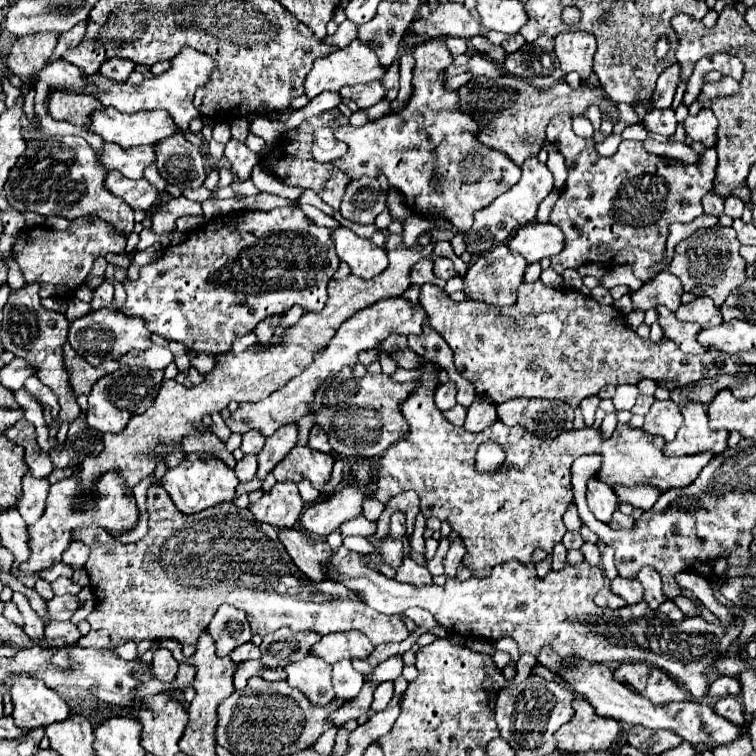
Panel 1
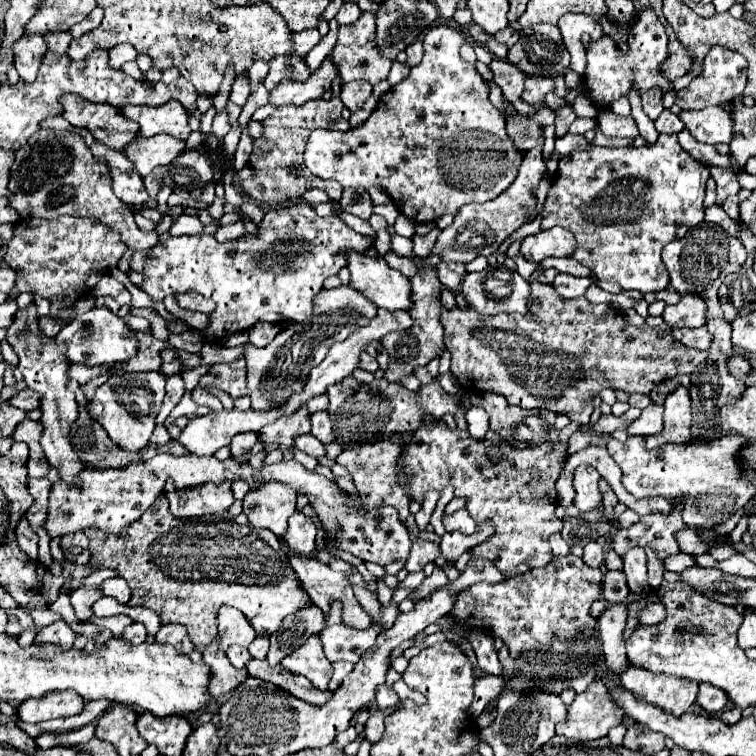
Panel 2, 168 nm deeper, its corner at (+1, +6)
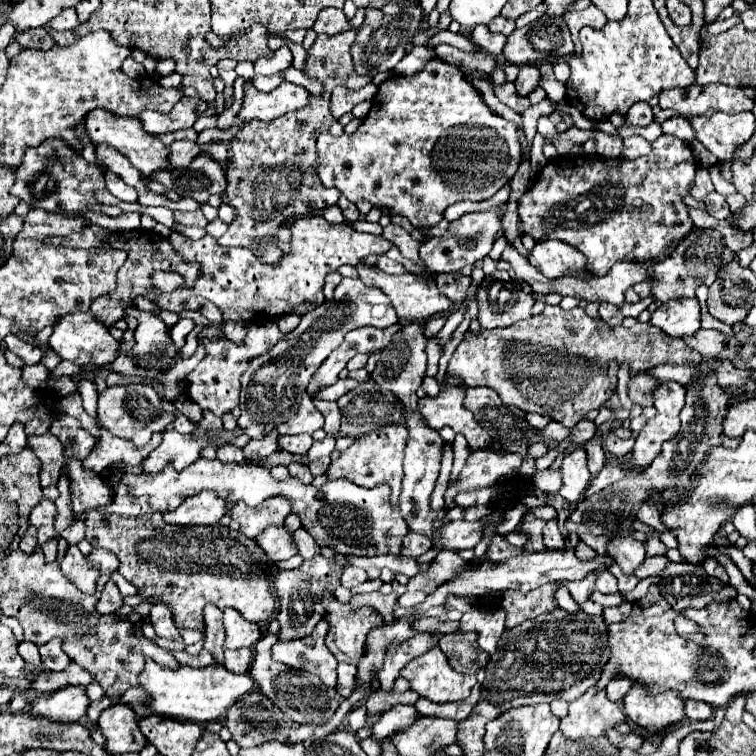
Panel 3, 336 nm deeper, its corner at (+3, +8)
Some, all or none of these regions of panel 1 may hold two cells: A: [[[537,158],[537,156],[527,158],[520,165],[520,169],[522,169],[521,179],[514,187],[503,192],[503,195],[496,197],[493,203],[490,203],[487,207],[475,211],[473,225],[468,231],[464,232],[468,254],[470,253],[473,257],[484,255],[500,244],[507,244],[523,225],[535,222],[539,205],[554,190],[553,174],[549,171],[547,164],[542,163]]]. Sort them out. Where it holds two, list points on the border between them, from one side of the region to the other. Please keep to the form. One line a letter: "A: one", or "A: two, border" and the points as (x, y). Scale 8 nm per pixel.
A: one

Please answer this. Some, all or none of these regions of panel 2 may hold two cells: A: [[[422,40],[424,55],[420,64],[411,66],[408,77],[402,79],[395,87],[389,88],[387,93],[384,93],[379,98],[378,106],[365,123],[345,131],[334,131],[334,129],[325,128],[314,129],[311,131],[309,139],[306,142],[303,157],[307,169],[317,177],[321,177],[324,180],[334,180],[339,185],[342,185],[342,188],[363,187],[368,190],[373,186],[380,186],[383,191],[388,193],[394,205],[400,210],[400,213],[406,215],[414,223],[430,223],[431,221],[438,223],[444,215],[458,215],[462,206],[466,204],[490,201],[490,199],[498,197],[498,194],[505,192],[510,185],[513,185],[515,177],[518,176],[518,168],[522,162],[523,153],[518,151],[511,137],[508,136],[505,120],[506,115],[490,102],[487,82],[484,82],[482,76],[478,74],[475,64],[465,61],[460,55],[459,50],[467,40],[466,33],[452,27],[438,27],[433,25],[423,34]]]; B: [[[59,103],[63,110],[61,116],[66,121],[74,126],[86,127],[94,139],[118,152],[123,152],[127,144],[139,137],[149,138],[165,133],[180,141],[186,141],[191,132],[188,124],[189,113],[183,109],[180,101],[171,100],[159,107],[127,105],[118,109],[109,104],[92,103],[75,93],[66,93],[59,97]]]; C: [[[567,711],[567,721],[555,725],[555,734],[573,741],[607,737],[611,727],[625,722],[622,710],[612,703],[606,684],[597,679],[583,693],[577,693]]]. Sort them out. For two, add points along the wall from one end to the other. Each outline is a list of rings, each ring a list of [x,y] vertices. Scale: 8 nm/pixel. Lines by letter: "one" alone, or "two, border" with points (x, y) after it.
A: one
B: two, border (119, 109), (124, 116), (130, 118), (138, 126), (139, 136)
C: one

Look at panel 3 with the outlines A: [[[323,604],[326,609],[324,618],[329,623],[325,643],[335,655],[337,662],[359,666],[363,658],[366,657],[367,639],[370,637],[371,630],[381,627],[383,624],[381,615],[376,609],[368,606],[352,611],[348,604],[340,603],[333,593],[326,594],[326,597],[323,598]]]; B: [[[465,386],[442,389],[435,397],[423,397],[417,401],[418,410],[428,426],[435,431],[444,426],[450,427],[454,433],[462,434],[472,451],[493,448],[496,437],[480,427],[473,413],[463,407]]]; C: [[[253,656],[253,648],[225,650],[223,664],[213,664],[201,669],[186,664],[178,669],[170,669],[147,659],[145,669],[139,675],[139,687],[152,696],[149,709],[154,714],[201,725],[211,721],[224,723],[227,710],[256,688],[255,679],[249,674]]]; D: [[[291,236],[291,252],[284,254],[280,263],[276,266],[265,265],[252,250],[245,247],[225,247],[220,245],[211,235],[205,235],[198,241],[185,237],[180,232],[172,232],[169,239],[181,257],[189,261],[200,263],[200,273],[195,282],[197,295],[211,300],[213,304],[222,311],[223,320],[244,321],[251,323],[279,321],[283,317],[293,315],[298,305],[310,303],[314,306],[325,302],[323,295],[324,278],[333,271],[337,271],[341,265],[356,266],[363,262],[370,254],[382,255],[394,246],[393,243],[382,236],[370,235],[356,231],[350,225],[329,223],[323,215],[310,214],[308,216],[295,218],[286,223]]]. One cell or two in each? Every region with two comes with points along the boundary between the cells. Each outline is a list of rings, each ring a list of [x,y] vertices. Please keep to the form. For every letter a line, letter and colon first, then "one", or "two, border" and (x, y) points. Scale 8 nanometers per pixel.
A: one
B: one
C: two, border (223, 664), (231, 672), (248, 674)
D: one

